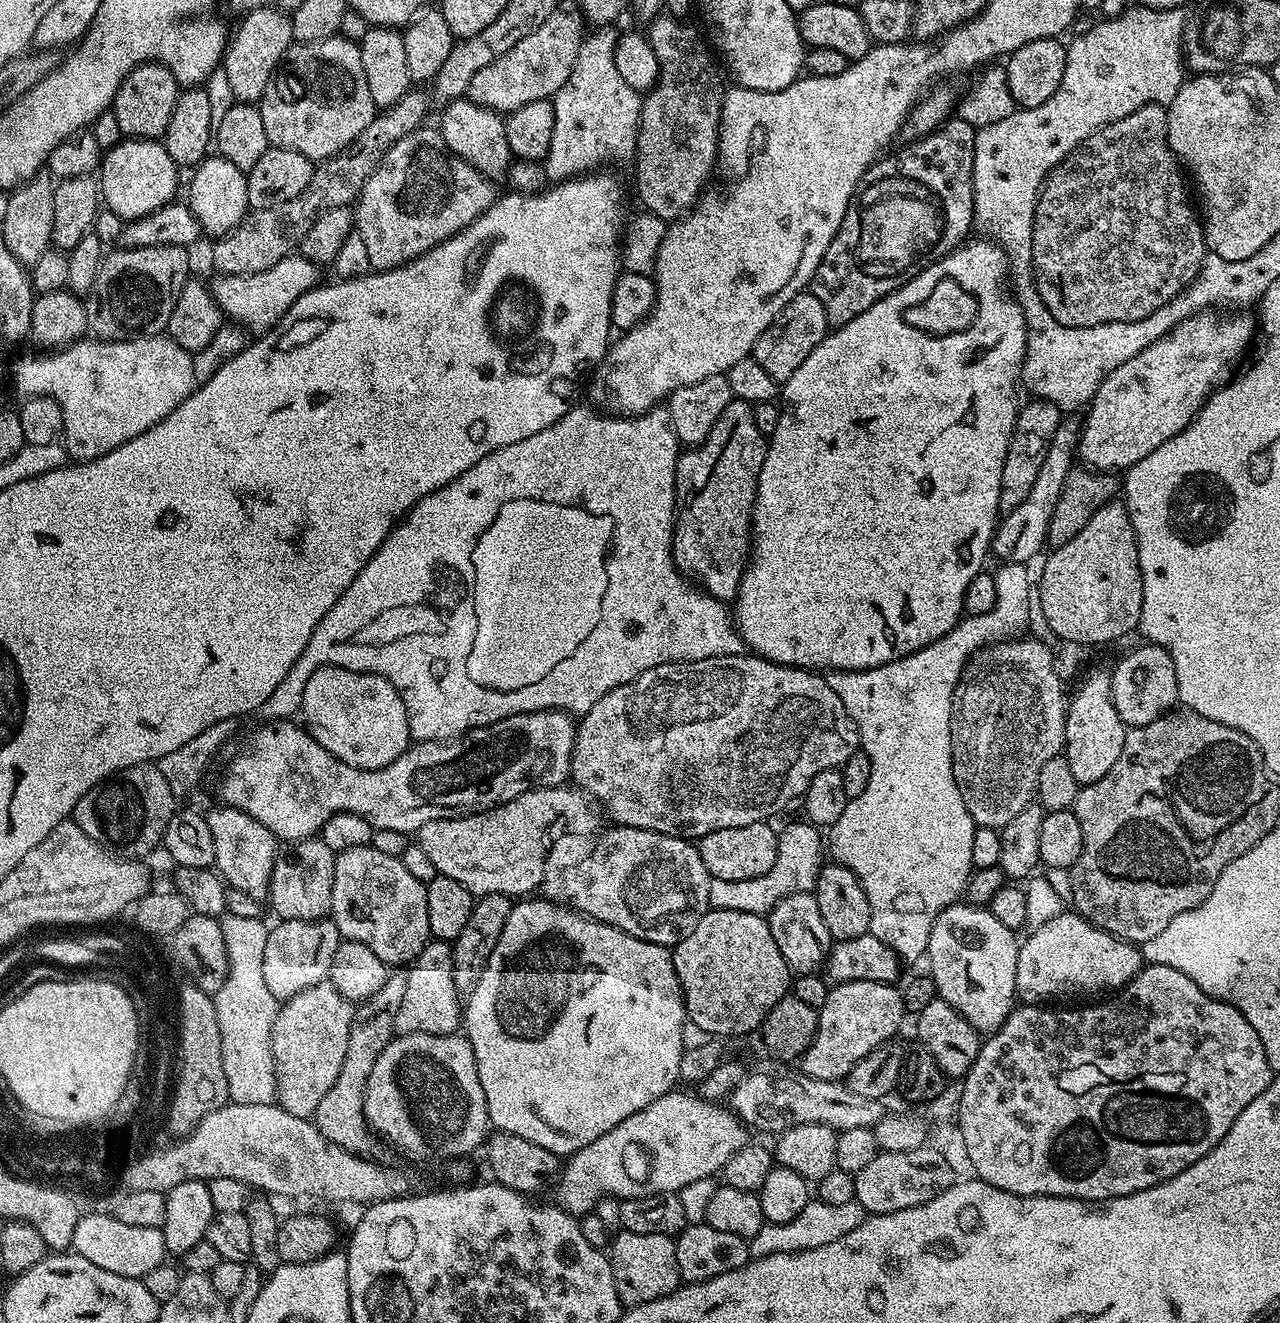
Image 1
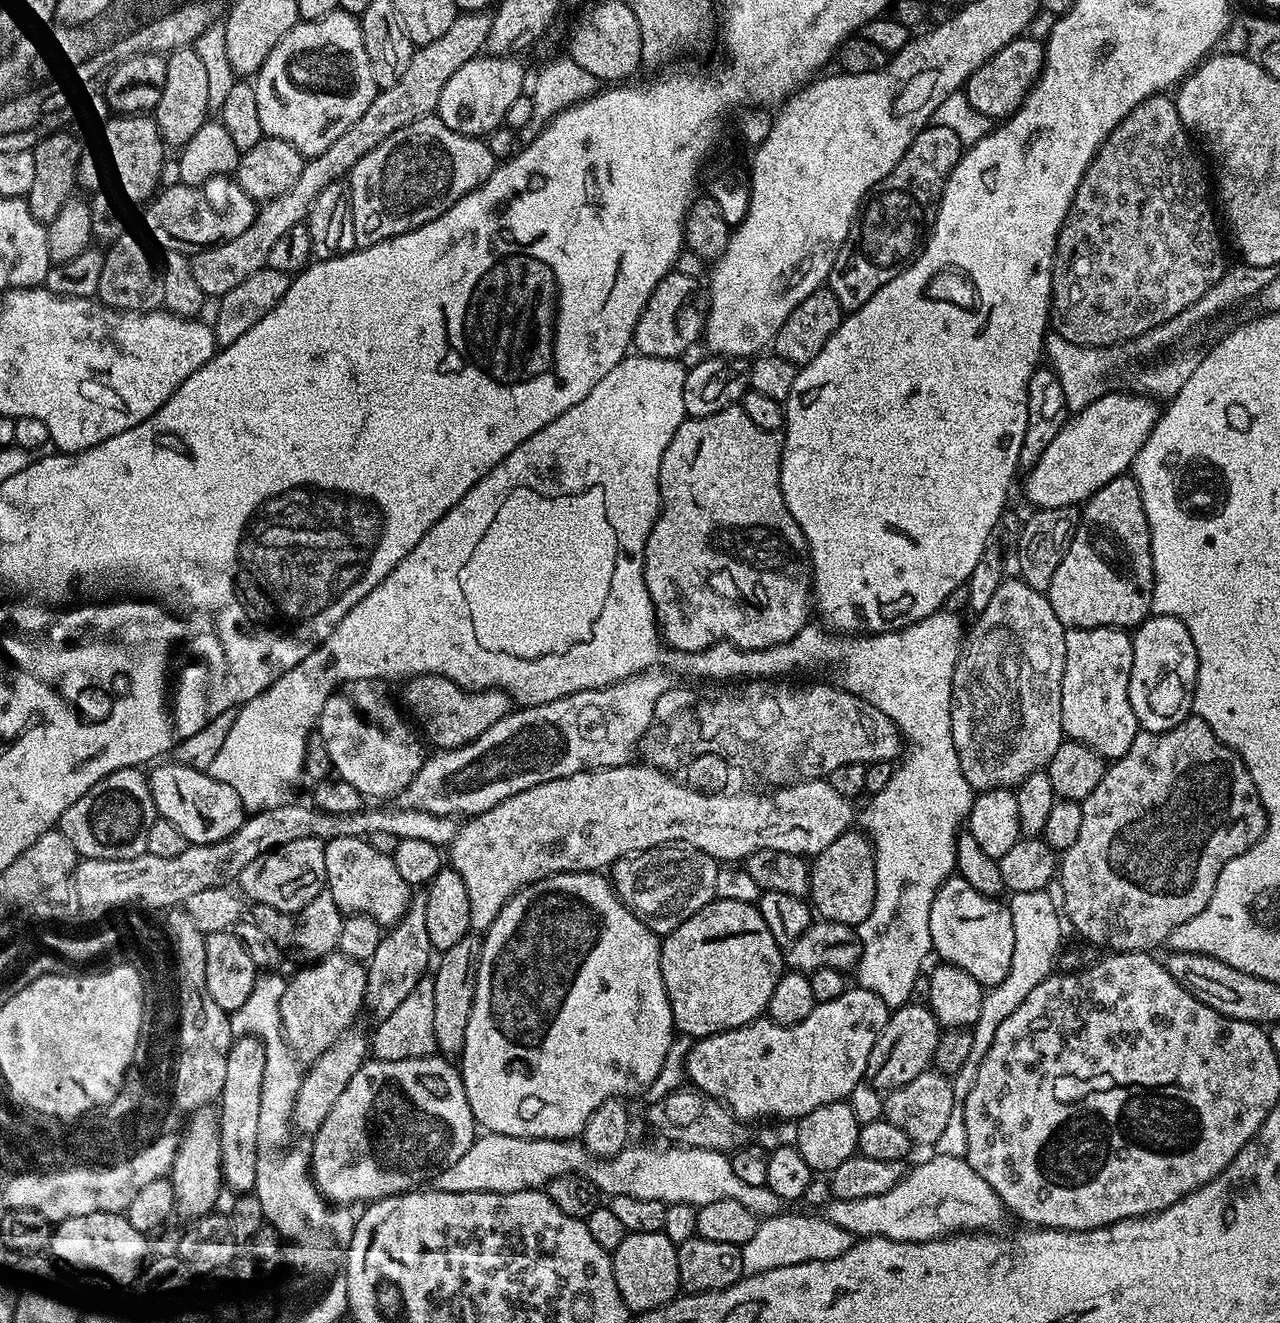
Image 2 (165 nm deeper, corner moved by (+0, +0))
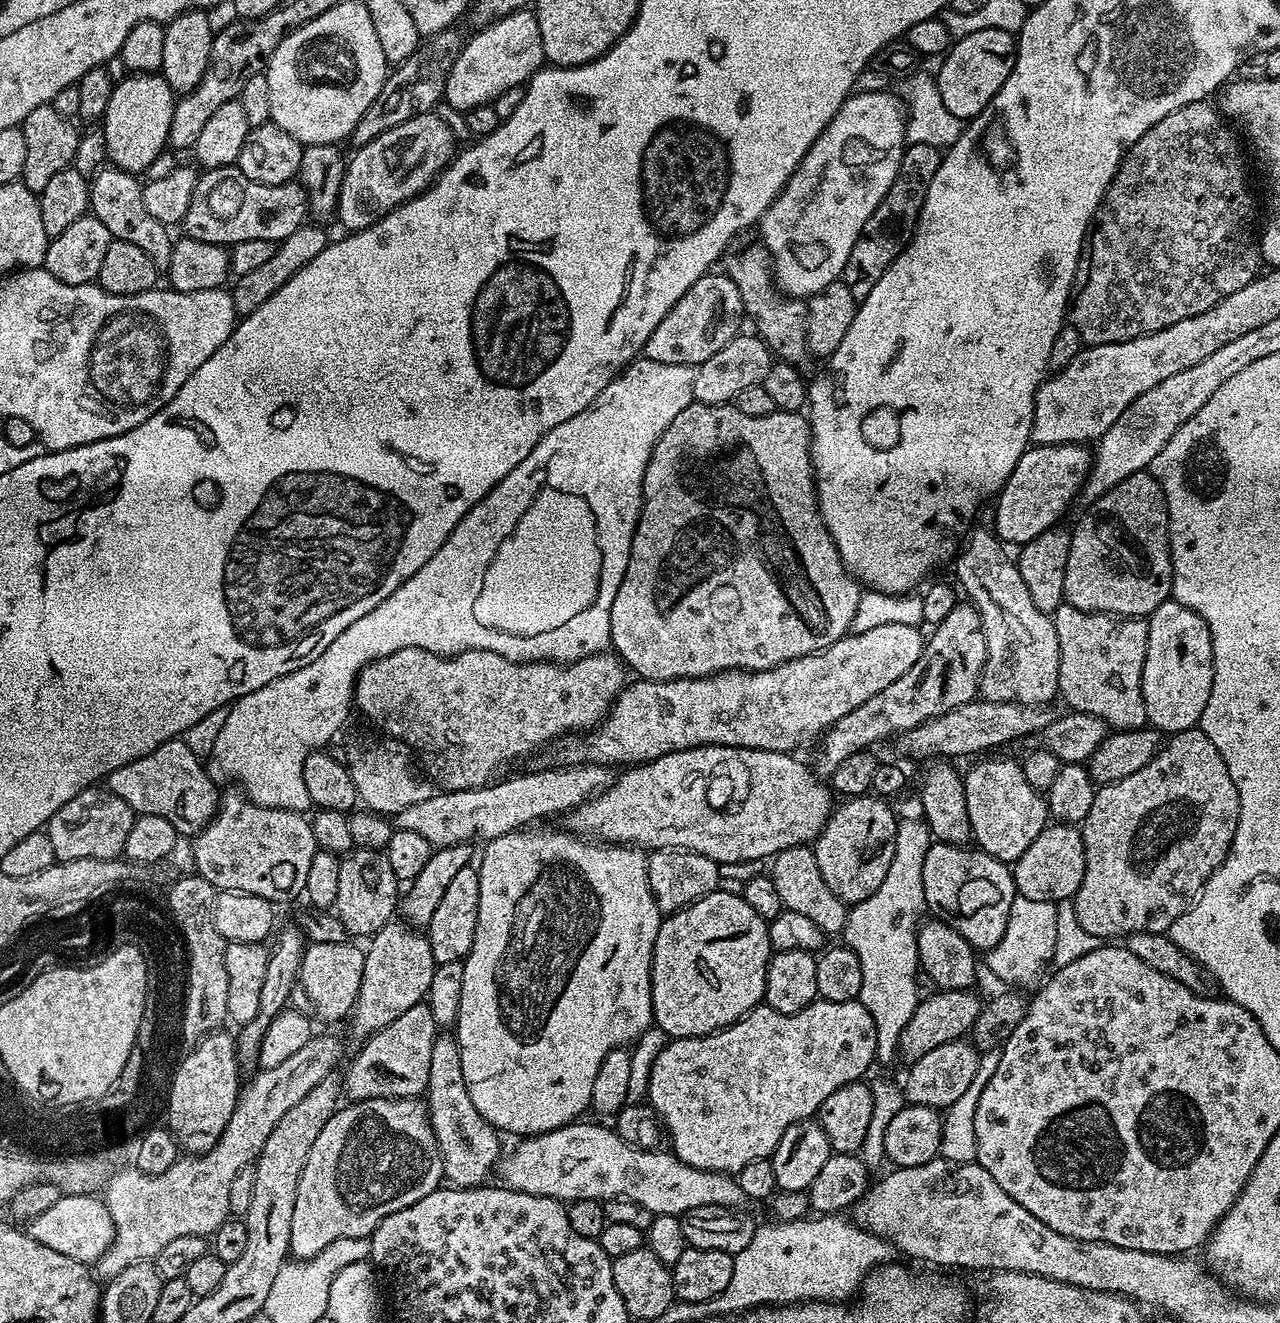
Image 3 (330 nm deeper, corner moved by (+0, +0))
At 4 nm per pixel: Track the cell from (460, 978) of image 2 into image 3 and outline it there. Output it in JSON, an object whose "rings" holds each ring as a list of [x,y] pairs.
{"rings":[[[437,1035],[430,1050],[430,1078],[428,1079],[428,1091],[426,1093],[426,1103],[428,1106],[428,1117],[432,1123],[432,1129],[436,1135],[436,1141],[440,1147],[440,1153],[444,1159],[444,1174],[449,1185],[458,1188],[478,1188],[485,1183],[488,1175],[493,1175],[498,1161],[502,1155],[500,1149],[501,1133],[493,1128],[482,1114],[478,1114],[478,1109],[474,1107],[474,1102],[470,1102],[470,1094],[466,1090],[466,1078],[462,1078],[462,1054],[456,1041],[455,1035]]]}

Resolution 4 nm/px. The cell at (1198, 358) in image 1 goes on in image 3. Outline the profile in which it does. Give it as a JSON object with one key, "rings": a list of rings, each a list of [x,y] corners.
{"rings":[[[1082,444],[1029,446],[994,500],[994,531],[1001,541],[1008,546],[1023,546],[1048,528],[1057,527],[1061,523],[1060,515],[1071,506],[1075,496],[1081,495],[1084,480],[1092,468],[1092,457],[1093,453]]]}

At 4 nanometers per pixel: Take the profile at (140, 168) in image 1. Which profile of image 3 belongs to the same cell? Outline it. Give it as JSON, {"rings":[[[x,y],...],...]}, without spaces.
{"rings":[[[156,72],[128,74],[115,85],[110,94],[102,119],[105,134],[105,150],[111,167],[124,172],[142,174],[168,147],[170,118],[174,118],[174,106],[178,96]]]}

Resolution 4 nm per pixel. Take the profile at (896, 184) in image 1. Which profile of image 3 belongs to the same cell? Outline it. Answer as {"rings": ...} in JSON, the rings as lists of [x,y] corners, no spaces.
{"rings":[[[908,144],[904,150],[904,157],[898,166],[898,174],[886,190],[886,198],[878,202],[878,210],[870,214],[858,242],[854,242],[854,250],[850,250],[850,258],[846,258],[844,284],[850,286],[850,294],[854,294],[856,301],[862,301],[870,290],[874,290],[878,278],[886,274],[888,267],[898,258],[909,240],[916,233],[916,223],[920,221],[920,211],[926,202],[926,194],[930,190],[930,181],[934,174],[938,174],[938,166],[942,159],[941,149],[921,144]]]}

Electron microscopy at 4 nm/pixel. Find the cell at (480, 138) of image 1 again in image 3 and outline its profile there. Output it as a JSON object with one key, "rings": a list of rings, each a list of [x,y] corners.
{"rings":[[[525,10],[506,14],[506,18],[495,20],[493,24],[488,24],[485,28],[473,31],[473,33],[473,36],[469,35],[465,39],[464,49],[458,54],[450,70],[444,91],[446,104],[449,104],[457,114],[469,112],[483,104],[495,105],[496,99],[506,94],[506,90],[527,85],[533,74],[540,71],[545,63],[542,50],[542,30],[538,30],[535,11]]]}

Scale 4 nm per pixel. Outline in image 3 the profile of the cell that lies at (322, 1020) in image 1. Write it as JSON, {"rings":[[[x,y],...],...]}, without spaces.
{"rings":[[[316,942],[309,943],[304,949],[299,991],[304,991],[312,1008],[324,1020],[340,1020],[349,1015],[356,1005],[358,990],[362,986],[365,949],[356,942]]]}

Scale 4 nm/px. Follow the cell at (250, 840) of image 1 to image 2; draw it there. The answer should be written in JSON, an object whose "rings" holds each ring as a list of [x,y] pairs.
{"rings":[[[175,762],[157,763],[151,771],[147,773],[147,778],[157,817],[178,826],[189,845],[217,844],[230,838],[244,824],[246,813],[234,786],[218,782],[218,778],[207,771]]]}

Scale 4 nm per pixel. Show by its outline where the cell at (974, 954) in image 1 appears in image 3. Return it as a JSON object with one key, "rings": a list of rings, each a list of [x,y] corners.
{"rings":[[[932,843],[926,850],[926,862],[922,862],[922,890],[927,911],[958,930],[973,948],[993,948],[1006,934],[1006,918],[1010,918],[1010,906],[1016,897],[1012,870],[979,848]]]}

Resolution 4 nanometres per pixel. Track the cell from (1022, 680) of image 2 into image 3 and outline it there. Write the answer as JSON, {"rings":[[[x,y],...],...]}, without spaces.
{"rings":[[[991,527],[976,528],[965,535],[955,557],[956,576],[960,579],[959,587],[969,601],[976,605],[982,618],[982,630],[986,634],[986,662],[980,675],[979,695],[985,700],[994,702],[1014,702],[1015,704],[1047,704],[1057,699],[1058,686],[1058,634],[1054,630],[1051,615],[1038,606],[1030,598],[1030,590],[1026,590],[1026,582],[1022,582],[1017,561],[1008,557],[1009,549],[1005,547],[999,536]]]}

